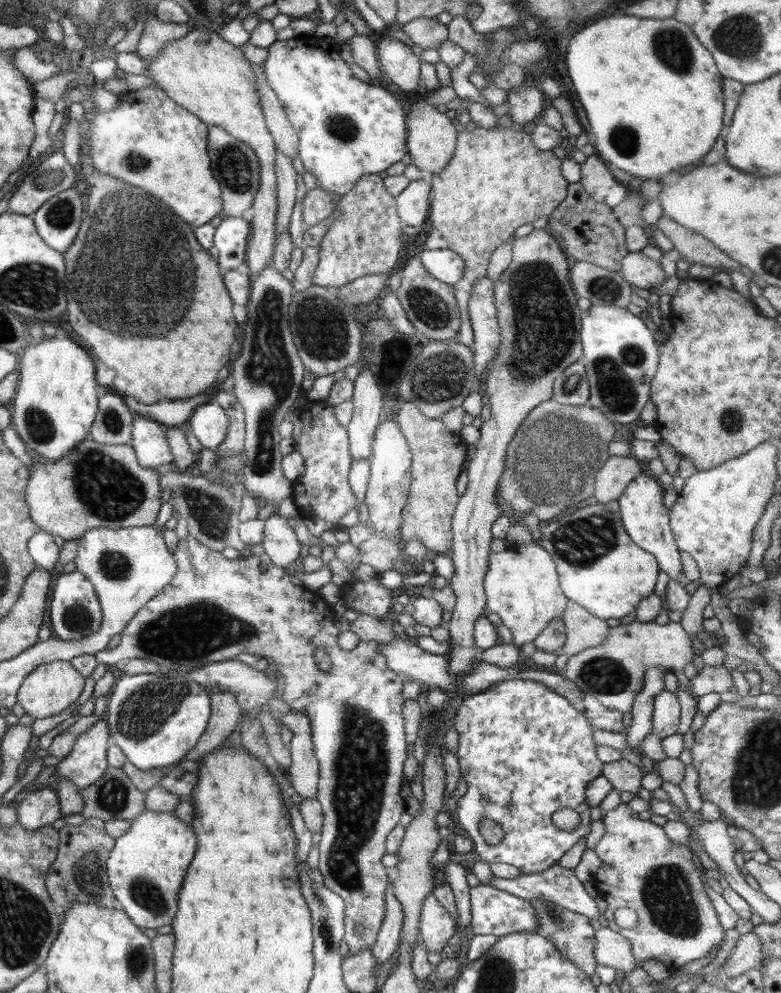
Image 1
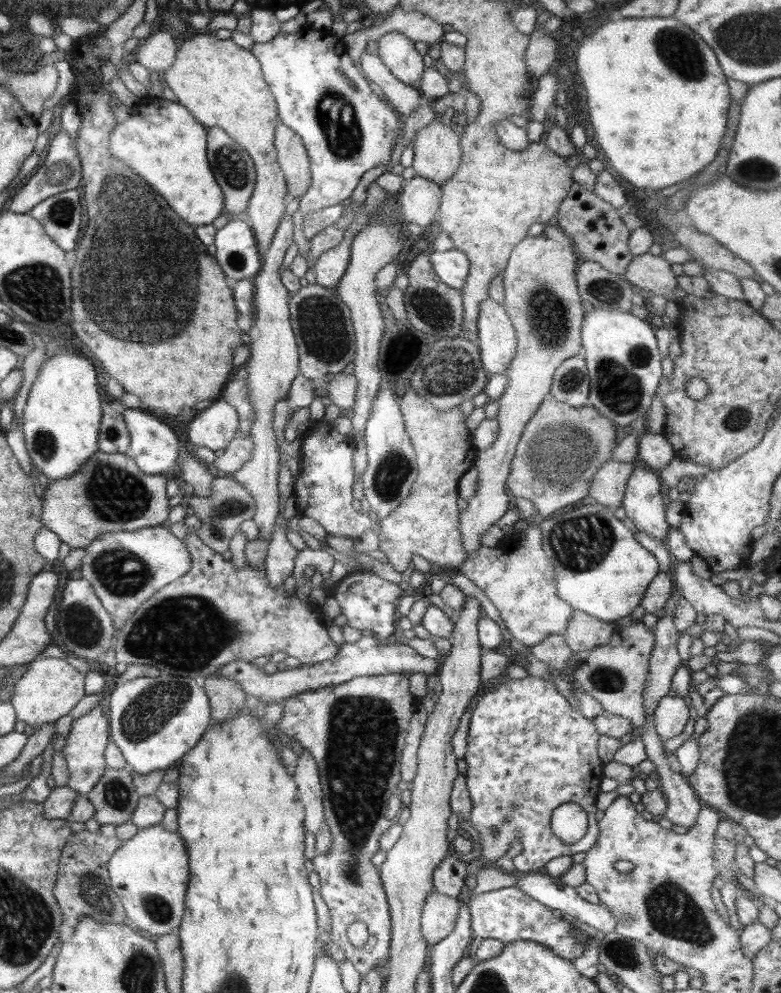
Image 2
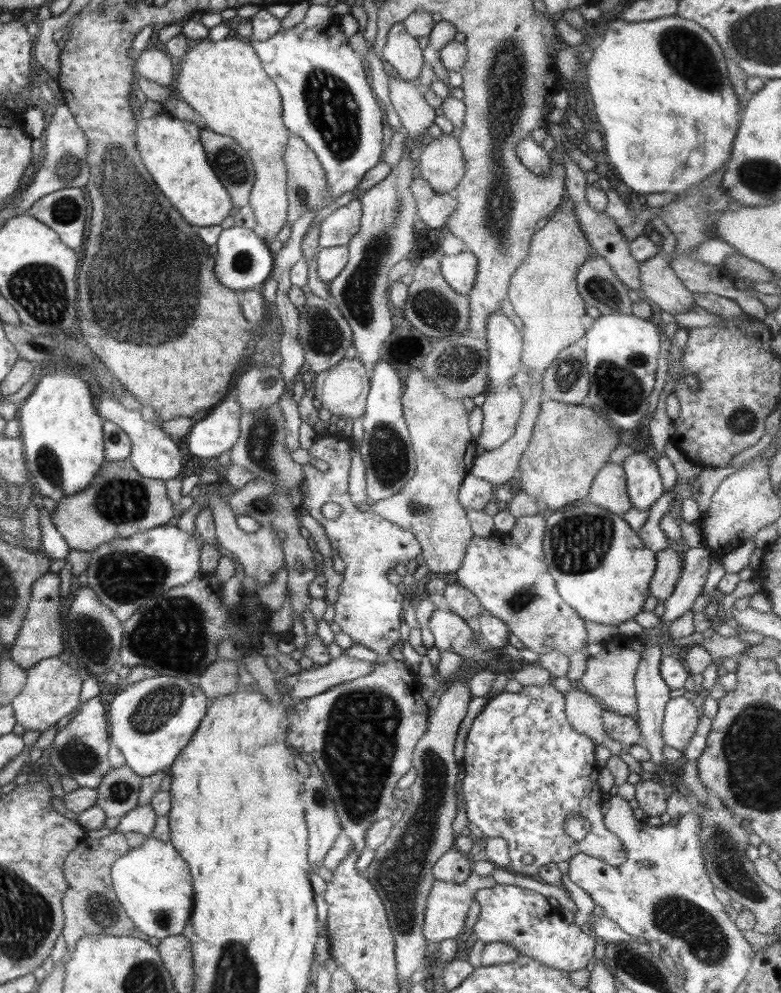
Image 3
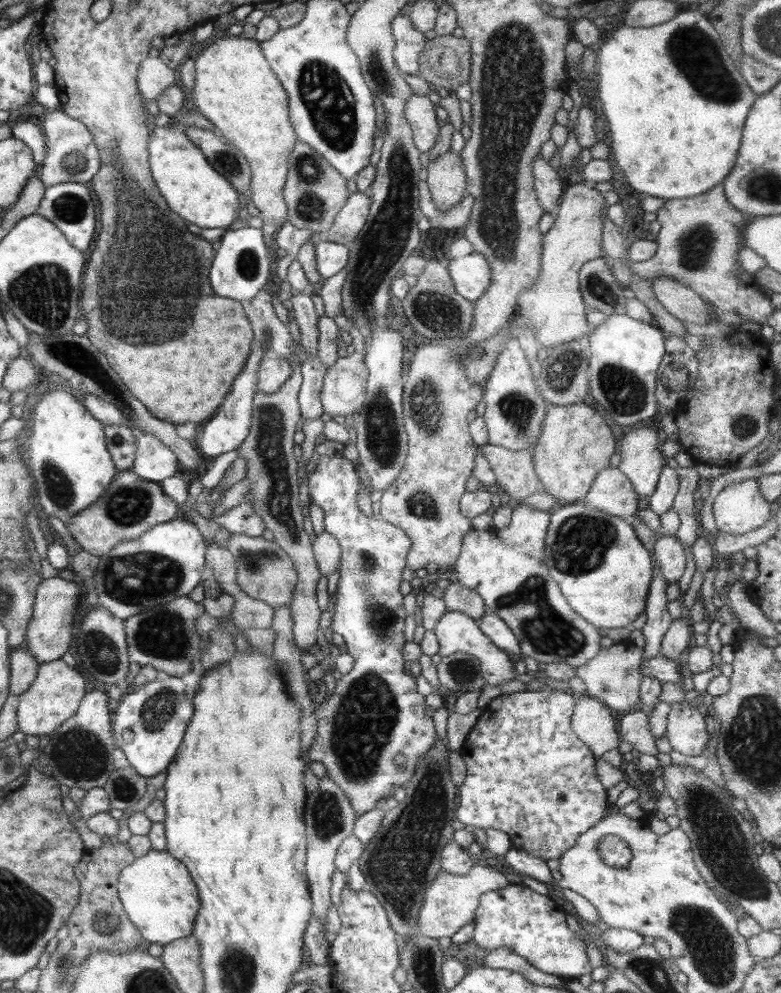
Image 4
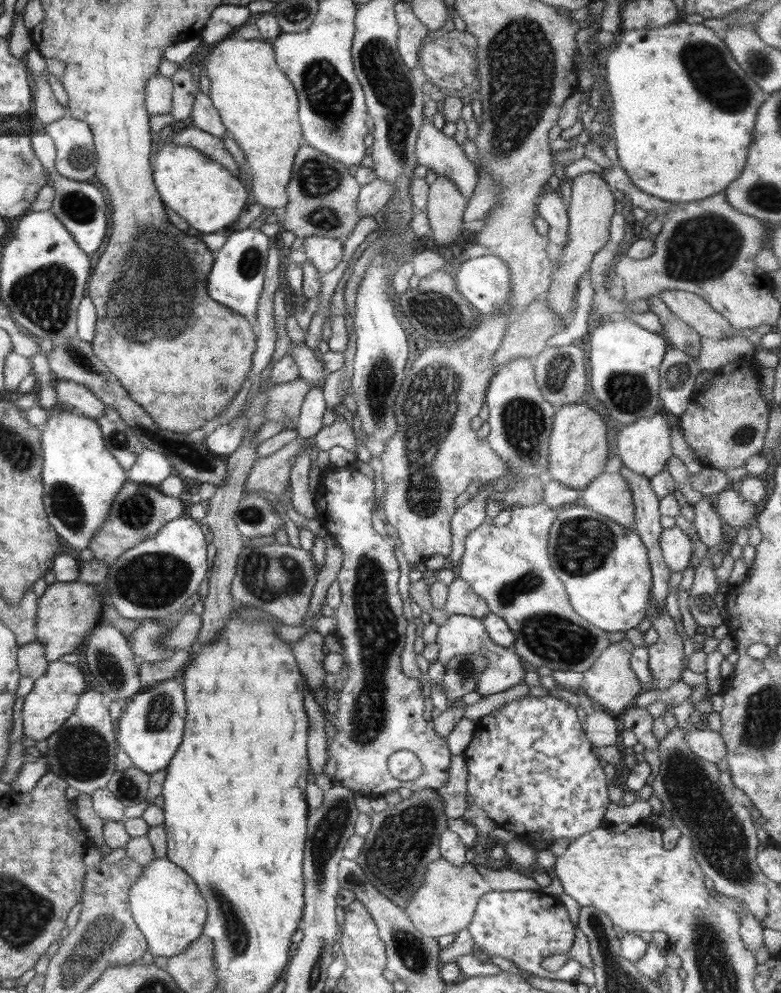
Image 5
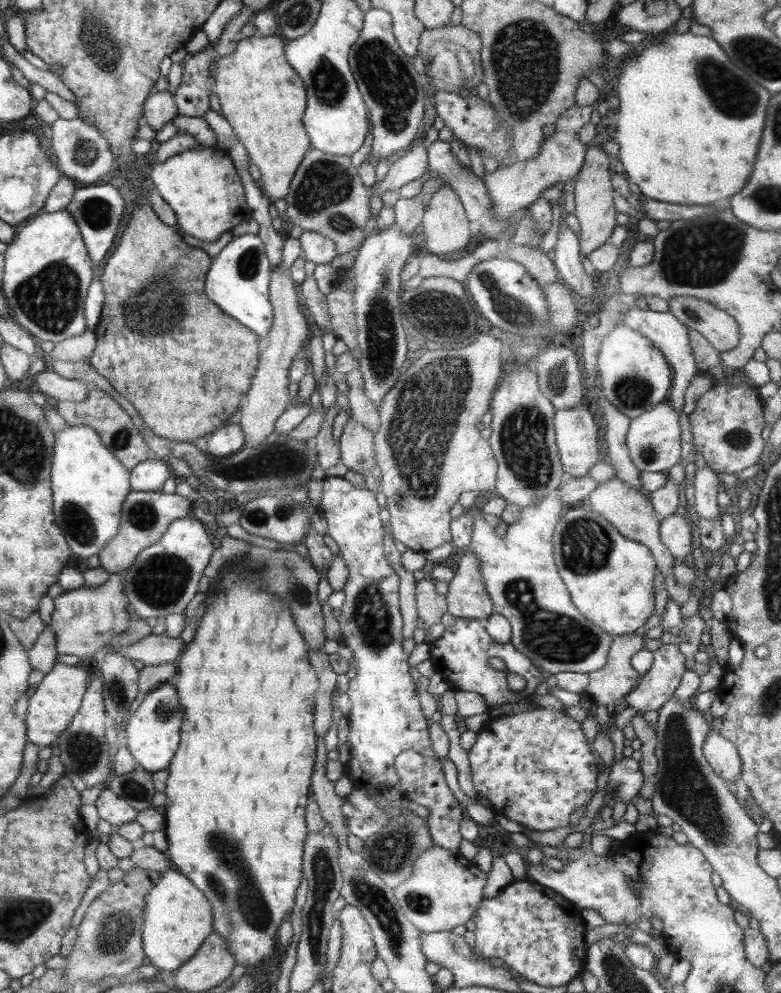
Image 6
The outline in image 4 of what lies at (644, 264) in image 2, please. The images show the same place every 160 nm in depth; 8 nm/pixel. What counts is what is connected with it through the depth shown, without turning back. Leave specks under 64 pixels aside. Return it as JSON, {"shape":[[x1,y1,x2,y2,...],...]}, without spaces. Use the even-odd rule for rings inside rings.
{"shape":[[661,276,652,282,653,291,660,304,674,318,694,324,708,323,709,313,704,300,688,286,681,282]]}

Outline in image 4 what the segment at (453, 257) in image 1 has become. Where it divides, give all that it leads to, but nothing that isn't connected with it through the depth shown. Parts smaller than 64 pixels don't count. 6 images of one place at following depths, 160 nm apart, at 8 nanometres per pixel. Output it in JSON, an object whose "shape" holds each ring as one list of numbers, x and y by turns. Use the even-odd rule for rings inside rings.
{"shape":[[474,252,445,262,458,294,473,304,482,298,491,283,491,266,484,255]]}

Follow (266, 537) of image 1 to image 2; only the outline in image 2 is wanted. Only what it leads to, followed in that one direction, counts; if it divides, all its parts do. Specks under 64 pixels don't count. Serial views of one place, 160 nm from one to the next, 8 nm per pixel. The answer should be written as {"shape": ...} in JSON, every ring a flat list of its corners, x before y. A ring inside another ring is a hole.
{"shape":[[276,527,271,532,266,556,265,573,269,585,274,588,292,575,296,548,286,539,286,530]]}

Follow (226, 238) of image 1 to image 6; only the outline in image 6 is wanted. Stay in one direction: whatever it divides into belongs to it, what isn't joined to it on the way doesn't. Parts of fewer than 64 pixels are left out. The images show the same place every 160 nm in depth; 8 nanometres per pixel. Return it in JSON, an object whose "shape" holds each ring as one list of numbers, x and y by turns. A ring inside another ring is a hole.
{"shape":[[257,234,236,235,212,259,212,266,206,277,206,296,228,316,240,320,240,324,256,332,260,339,268,337,268,331,274,323,274,312,269,299,272,266,262,239]]}

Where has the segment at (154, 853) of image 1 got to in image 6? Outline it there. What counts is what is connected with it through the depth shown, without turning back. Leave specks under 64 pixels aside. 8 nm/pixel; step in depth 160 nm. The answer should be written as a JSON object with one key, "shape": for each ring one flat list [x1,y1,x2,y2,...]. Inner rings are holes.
{"shape":[[172,866,160,874,160,880,148,891,145,903,143,951,151,965,169,977,213,934,211,904,189,878]]}

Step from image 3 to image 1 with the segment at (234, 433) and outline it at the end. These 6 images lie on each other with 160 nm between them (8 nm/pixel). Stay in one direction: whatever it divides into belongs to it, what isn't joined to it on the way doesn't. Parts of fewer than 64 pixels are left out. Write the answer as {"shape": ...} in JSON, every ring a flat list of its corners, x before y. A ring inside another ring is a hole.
{"shape":[[206,402,197,406,189,418,190,431,204,449,212,451,220,447,226,438,229,418,225,410,216,403]]}

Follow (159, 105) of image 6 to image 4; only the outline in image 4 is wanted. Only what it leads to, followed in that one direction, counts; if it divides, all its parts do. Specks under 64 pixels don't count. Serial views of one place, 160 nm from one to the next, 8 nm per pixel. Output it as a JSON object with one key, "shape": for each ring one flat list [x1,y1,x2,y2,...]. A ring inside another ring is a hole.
{"shape":[[147,56,138,67,137,87,144,101,157,102,159,96,176,83,177,70,168,67,159,57]]}

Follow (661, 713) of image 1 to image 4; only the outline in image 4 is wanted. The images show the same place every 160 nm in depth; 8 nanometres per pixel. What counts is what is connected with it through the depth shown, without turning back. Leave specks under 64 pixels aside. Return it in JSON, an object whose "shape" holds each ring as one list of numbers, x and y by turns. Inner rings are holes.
{"shape":[[676,702,671,705,668,714,666,736,674,750,684,756,700,756,705,754,708,732,705,716,690,706,689,702]]}

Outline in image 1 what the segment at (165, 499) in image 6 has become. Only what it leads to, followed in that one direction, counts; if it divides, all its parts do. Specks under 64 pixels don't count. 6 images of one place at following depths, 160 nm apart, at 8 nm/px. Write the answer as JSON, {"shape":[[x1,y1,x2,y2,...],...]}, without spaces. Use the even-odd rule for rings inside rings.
{"shape":[[92,439,85,440,78,447,70,451,66,457,58,461,50,461,40,457,40,460,32,458,32,465,29,470,28,486,25,490,25,497,28,506,31,510,31,519,41,528,42,531,48,532,48,534,60,536,66,540,78,540,87,530,91,528,130,528,134,526,150,526,156,522,156,517,158,516,158,511,160,510,160,505,164,500,164,495,162,488,159,483,159,474,156,469,146,468,140,466,138,463,134,449,132,449,131,444,100,444,99,442,94,442]]}

